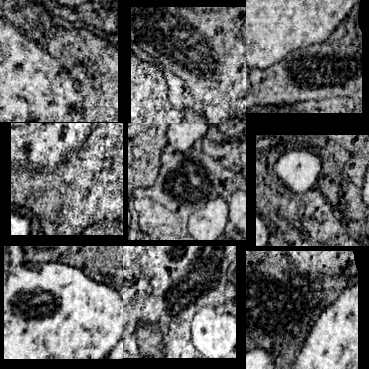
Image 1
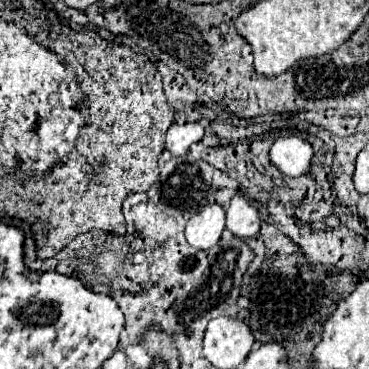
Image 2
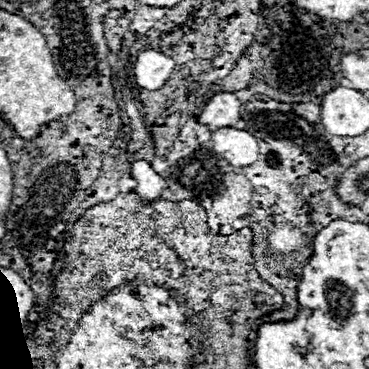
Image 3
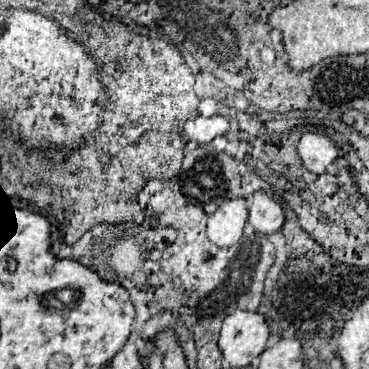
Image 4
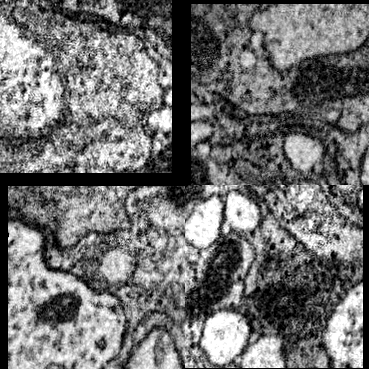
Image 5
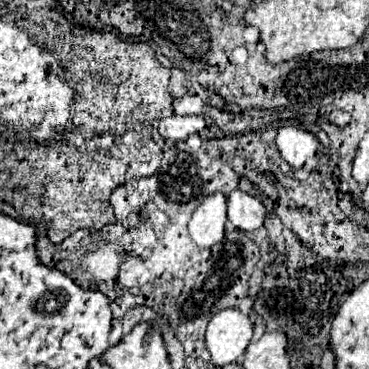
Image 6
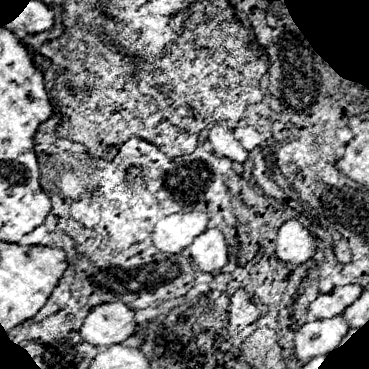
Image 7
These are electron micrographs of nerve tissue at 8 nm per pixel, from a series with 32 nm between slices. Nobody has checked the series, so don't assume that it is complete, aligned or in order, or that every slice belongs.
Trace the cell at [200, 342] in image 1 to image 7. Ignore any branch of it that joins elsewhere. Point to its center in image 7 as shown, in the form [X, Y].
[109, 323]

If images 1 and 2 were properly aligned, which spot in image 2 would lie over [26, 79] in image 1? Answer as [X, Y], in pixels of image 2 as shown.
[32, 81]

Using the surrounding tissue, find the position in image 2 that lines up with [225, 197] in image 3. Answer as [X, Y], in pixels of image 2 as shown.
[157, 210]

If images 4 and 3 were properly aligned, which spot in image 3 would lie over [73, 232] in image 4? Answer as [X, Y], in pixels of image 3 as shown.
[269, 295]

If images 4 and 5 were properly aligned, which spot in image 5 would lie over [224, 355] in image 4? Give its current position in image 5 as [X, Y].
[204, 356]

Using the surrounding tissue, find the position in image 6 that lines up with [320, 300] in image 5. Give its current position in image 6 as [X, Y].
[322, 301]

